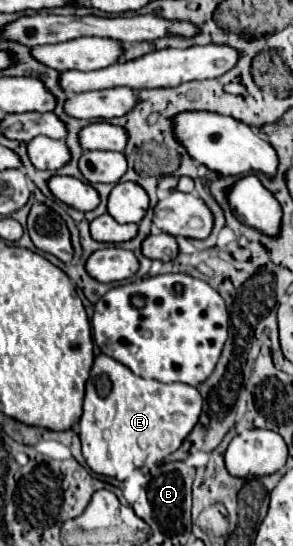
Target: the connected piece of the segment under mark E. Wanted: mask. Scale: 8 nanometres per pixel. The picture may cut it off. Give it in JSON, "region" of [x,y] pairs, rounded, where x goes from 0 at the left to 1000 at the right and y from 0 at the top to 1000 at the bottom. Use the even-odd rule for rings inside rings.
{"region":[[[334,650],[321,658],[321,694],[348,683],[369,687],[382,712],[362,727],[341,727],[328,709],[294,712],[287,760],[273,767],[280,833],[321,866],[423,881],[457,859],[485,859],[512,841],[546,844],[614,822],[635,797],[676,775],[689,727],[669,709],[635,701],[560,705],[526,694],[471,690],[369,650]]]}

